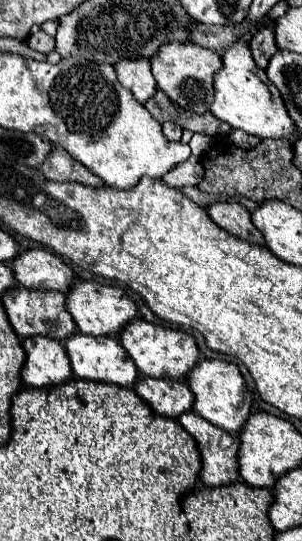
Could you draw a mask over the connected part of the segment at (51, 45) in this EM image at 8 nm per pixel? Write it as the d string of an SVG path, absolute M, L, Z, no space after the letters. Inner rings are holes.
M35 31L27 37L27 45L39 53L51 53L55 49L55 37L47 35L45 31Z

